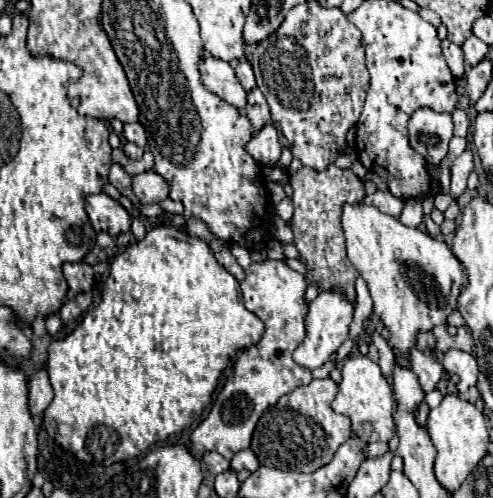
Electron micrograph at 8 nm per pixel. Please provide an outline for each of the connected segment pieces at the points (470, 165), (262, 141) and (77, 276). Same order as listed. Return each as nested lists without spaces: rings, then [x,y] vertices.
[[[466,150],[462,156],[458,156],[454,160],[454,164],[450,166],[450,174],[452,174],[452,184],[448,194],[452,198],[460,198],[466,192],[466,180],[470,176],[470,172],[474,170],[474,154],[472,150]]]
[[[270,122],[266,124],[260,132],[256,132],[250,142],[246,144],[246,152],[260,164],[260,166],[276,166],[280,160],[280,140],[278,140],[278,130]]]
[[[76,262],[64,264],[64,278],[68,280],[68,286],[74,292],[88,292],[94,286],[94,270],[90,264],[84,262]]]

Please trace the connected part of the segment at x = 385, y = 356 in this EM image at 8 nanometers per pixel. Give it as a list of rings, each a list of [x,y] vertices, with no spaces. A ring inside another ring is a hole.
[[[374,332],[374,334],[372,334],[372,344],[378,348],[378,365],[383,375],[387,378],[391,377],[395,364],[395,357],[394,354],[392,354],[392,348],[390,348],[390,346],[388,346],[388,342],[380,336],[380,332]]]

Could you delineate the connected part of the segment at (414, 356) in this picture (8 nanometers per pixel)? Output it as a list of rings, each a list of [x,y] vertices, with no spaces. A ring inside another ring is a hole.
[[[412,348],[410,350],[410,364],[412,364],[414,374],[418,376],[418,382],[420,382],[420,388],[422,390],[436,388],[438,380],[444,374],[442,364],[436,362],[436,360],[432,360],[426,352],[420,352],[418,348]]]

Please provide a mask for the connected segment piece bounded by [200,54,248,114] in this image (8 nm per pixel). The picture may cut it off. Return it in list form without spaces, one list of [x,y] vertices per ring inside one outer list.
[[[210,54],[202,60],[200,68],[202,68],[202,82],[206,84],[206,88],[210,88],[210,92],[220,96],[230,106],[238,108],[240,114],[244,114],[248,92],[242,88],[234,68],[228,62],[218,60]]]

